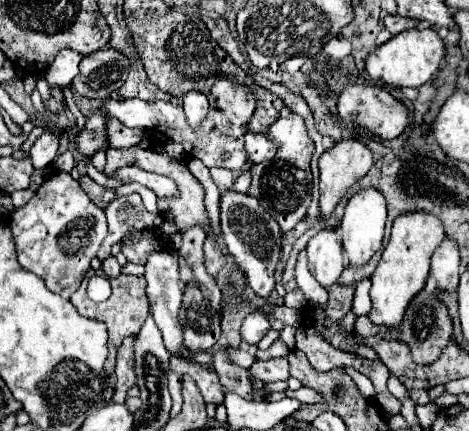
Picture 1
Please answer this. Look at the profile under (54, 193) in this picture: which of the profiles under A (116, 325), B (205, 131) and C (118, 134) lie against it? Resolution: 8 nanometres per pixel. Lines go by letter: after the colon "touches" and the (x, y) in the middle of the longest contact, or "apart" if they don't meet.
A: touches (77, 289)
B: apart
C: apart

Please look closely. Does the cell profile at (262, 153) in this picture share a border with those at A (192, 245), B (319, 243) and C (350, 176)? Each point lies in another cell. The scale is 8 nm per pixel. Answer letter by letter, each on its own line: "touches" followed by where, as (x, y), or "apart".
A: apart
B: apart
C: apart

